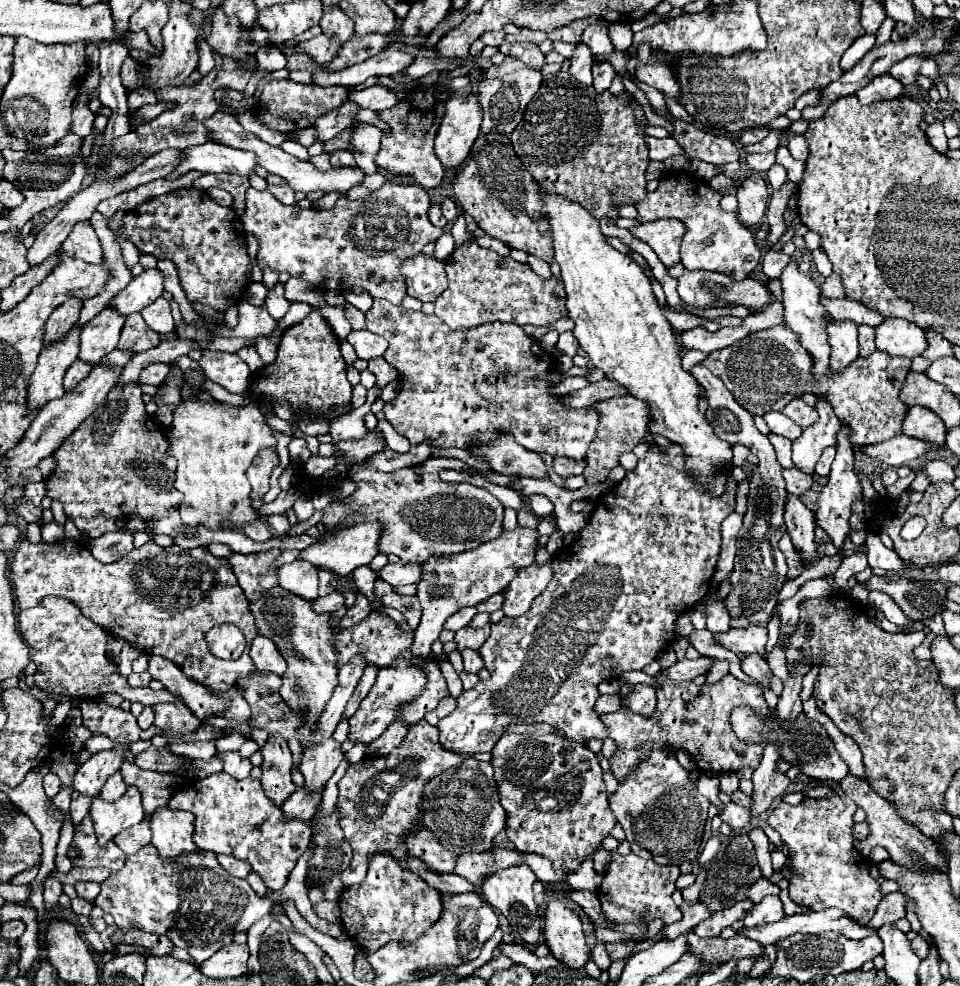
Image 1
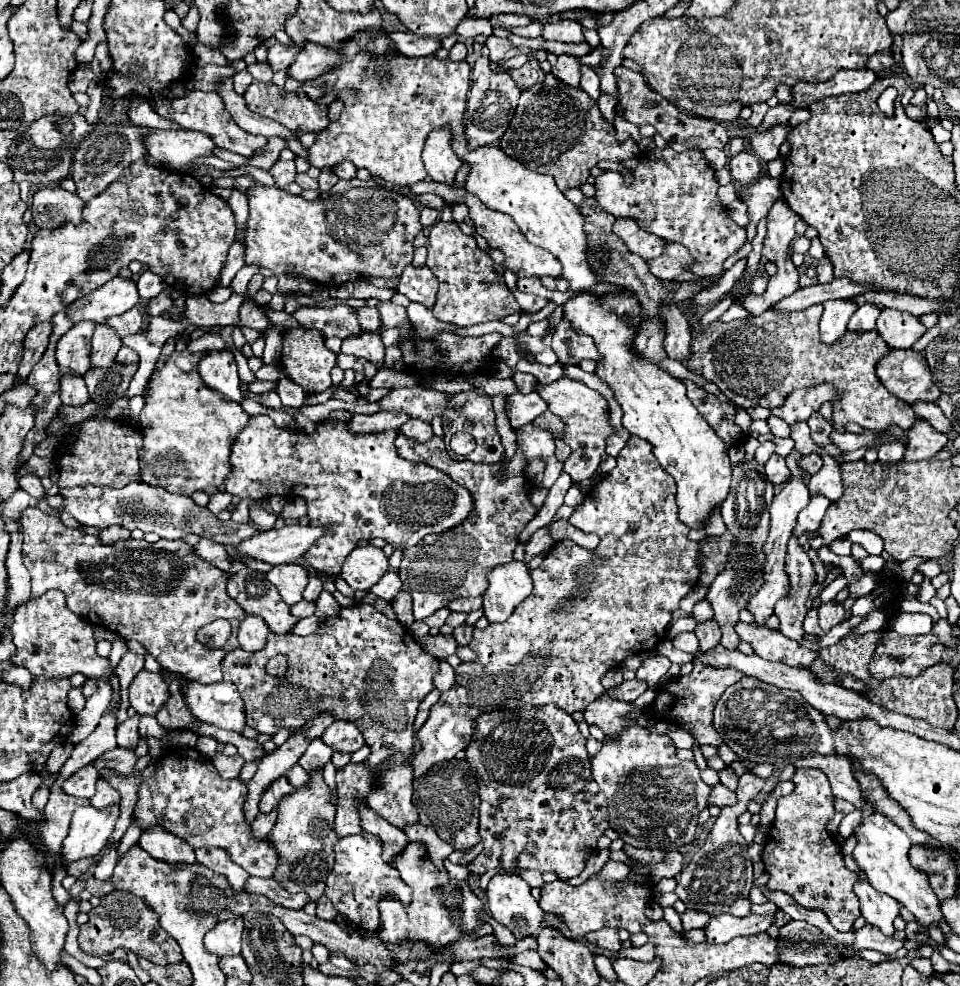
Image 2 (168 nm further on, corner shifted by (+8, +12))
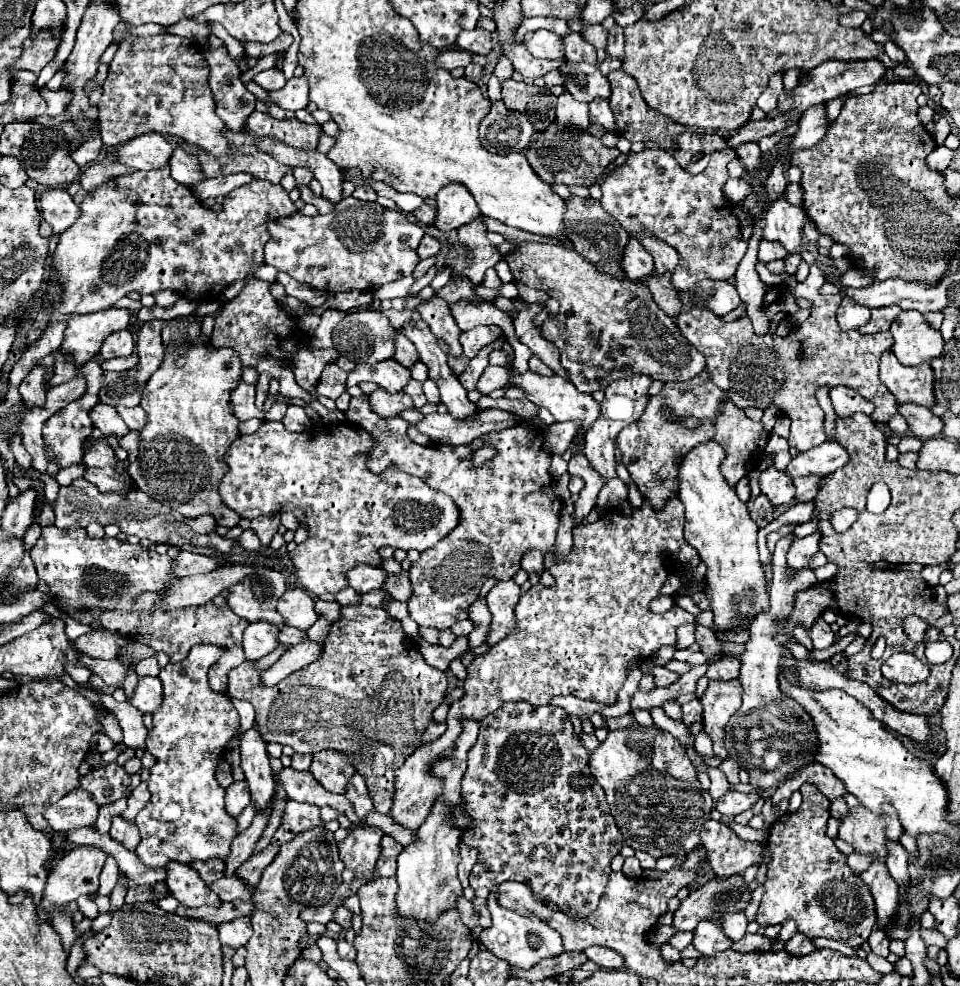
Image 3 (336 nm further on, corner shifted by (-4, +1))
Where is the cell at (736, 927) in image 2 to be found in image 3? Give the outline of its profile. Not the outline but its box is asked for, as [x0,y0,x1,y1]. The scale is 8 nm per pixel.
[692,921,734,957]

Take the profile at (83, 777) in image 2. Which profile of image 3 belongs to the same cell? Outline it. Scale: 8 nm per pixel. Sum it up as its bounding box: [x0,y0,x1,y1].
[46,789,98,833]

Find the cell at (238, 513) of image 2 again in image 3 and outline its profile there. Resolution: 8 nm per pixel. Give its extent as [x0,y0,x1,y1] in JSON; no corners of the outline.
[240,529,260,551]

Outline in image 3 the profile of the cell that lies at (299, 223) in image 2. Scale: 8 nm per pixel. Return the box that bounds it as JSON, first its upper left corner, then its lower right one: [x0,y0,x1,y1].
[264,197,424,293]

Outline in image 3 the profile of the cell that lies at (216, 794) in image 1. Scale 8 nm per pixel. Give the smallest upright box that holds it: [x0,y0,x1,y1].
[136,645,238,867]

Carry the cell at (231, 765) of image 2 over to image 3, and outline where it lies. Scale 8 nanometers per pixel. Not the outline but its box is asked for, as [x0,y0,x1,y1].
[226,779,250,817]

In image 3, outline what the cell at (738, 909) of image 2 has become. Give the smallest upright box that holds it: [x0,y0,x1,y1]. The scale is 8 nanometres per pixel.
[722,913,748,941]

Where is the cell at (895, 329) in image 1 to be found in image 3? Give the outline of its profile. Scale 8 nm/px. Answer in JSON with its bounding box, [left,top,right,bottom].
[892,311,944,365]

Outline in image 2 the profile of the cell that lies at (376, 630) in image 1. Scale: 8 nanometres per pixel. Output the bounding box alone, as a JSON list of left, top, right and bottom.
[222,604,438,828]

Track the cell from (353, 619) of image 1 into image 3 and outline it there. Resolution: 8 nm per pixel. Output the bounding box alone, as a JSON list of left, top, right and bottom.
[336,587,362,605]

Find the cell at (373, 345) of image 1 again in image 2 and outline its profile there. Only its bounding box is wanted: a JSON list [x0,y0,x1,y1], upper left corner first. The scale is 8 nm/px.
[342,332,386,368]

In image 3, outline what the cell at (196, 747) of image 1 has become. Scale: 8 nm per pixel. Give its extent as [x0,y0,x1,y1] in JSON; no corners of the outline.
[122,781,152,821]

